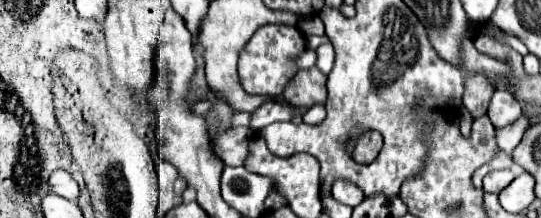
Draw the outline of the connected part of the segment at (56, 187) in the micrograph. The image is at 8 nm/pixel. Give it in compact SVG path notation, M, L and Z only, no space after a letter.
M56 169L50 179L48 179L48 187L52 193L62 195L64 199L70 201L78 201L78 183L72 179L70 173L66 173L64 169Z

